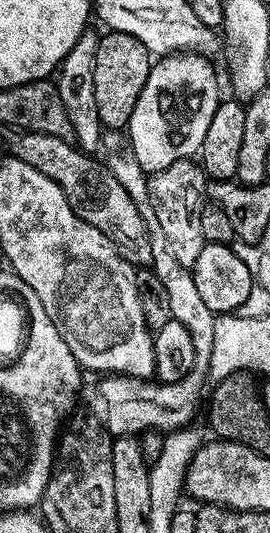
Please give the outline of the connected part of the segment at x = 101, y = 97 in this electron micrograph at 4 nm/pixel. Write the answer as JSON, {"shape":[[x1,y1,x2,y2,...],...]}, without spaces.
{"shape":[[106,32,99,37,96,48,96,72,92,76,96,80,96,112,100,112,100,120,107,131,125,131,132,120,132,111,136,109,136,100,140,100,140,92,144,92,144,84,148,80,148,72,152,65,152,55,136,36,128,36,124,32]]}

